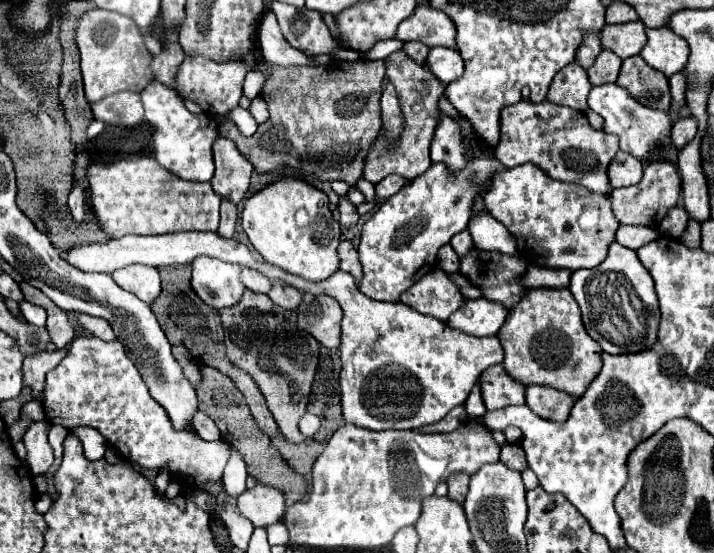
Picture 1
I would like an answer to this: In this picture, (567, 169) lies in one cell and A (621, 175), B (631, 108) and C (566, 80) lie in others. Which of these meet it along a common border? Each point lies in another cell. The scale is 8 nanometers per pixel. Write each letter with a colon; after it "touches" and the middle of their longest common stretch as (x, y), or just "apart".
A: touches (607, 171)
B: touches (615, 135)
C: touches (564, 105)

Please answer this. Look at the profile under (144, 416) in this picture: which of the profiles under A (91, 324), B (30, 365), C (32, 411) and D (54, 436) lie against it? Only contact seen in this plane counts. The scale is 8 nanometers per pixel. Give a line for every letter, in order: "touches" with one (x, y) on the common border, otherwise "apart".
A: touches (99, 337)
B: touches (50, 371)
C: touches (43, 409)
D: touches (61, 425)

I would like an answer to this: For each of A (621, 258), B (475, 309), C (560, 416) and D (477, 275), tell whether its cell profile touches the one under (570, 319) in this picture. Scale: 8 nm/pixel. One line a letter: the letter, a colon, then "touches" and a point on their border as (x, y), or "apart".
A: touches (582, 321)
B: touches (503, 322)
C: touches (553, 389)
D: touches (518, 299)

